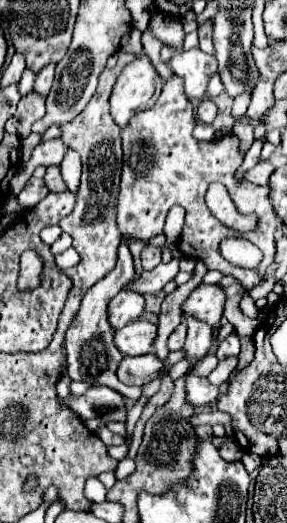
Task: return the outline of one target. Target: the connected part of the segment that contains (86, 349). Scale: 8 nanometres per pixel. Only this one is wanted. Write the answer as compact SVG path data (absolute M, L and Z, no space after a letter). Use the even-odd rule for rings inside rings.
M123 238L117 250L117 264L115 268L103 278L99 280L95 286L89 288L89 292L83 296L81 308L77 312L75 322L71 324L71 328L67 330L67 338L65 338L65 352L67 352L67 374L73 380L87 380L91 384L105 384L121 394L125 394L127 386L121 384L115 378L115 362L123 360L123 354L119 354L119 348L113 346L113 336L115 336L115 328L109 326L109 318L107 318L107 306L111 302L111 298L123 290L125 284L129 284L135 278L135 264L133 264L133 256L129 252L129 240ZM95 356L111 356L111 360L101 360Z

